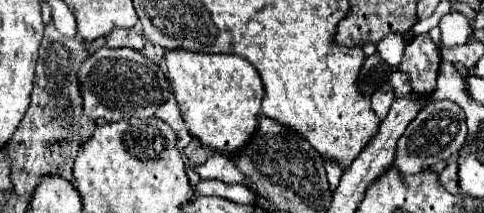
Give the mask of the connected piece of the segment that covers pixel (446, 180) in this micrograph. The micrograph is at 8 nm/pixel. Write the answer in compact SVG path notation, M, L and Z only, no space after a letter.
M448 161L444 171L438 175L440 185L450 191L450 193L458 193L458 169L454 169L454 161Z

